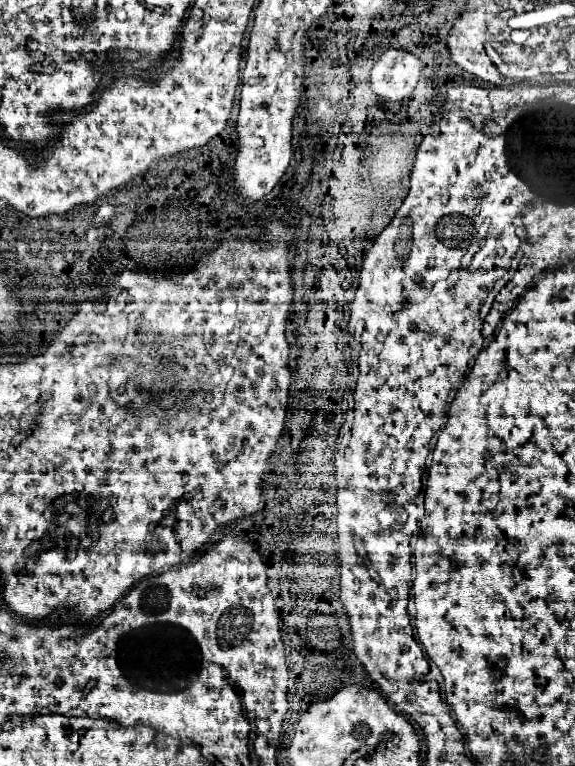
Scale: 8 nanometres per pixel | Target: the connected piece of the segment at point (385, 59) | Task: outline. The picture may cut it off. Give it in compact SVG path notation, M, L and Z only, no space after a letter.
M387 50L371 70L373 92L383 100L409 98L421 74L421 60L407 50Z

